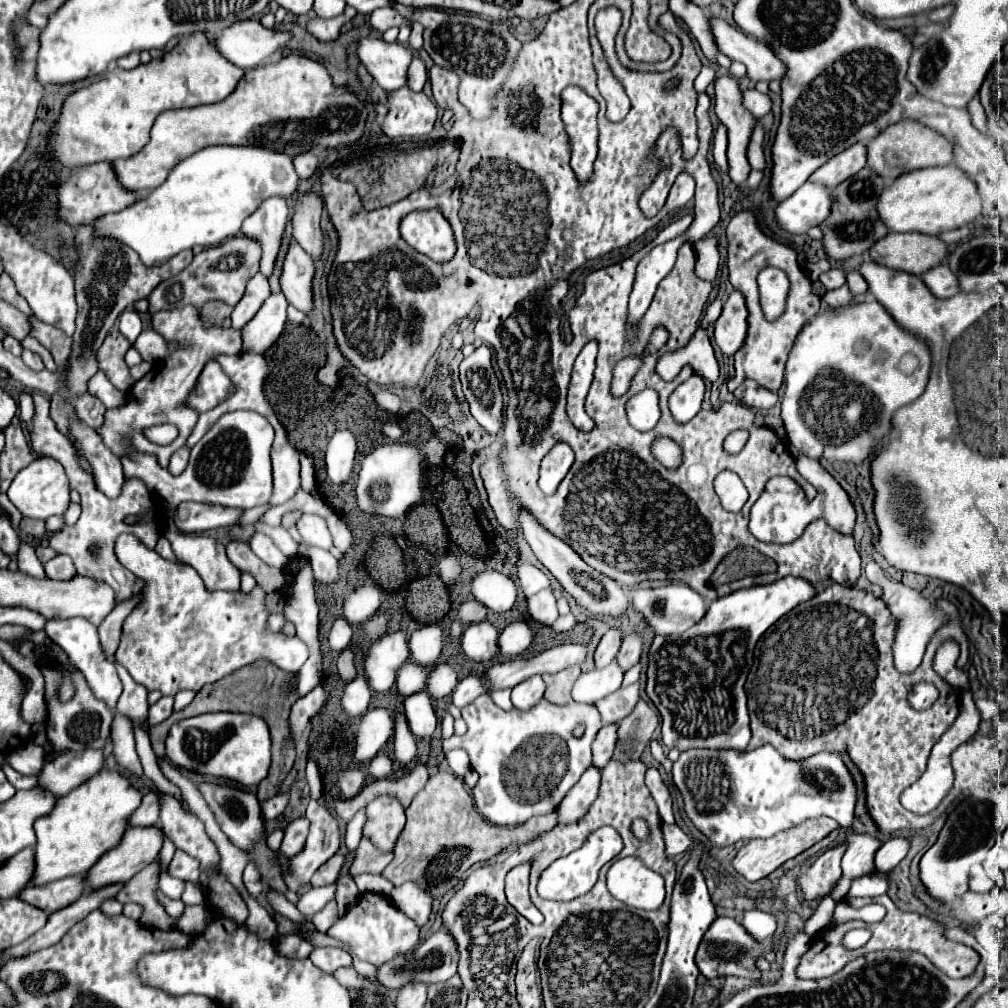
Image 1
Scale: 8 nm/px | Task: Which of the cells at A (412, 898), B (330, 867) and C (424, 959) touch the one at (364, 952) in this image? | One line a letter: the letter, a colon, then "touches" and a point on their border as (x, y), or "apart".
A: touches (402, 912)
B: apart
C: touches (399, 954)

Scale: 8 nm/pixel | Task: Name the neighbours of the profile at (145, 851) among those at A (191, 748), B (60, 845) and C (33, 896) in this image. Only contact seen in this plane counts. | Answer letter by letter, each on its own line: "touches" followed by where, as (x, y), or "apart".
A: apart
B: touches (107, 850)
C: touches (85, 882)

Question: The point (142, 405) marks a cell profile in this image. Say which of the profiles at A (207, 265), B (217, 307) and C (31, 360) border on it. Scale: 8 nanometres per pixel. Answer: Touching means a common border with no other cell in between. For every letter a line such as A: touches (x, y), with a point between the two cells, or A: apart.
A: touches (176, 308)
B: touches (213, 323)
C: apart

